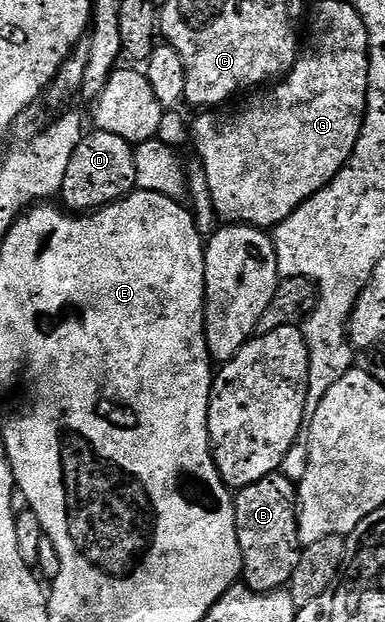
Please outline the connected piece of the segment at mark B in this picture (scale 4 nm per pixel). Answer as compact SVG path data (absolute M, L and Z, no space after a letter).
M282 475L264 477L236 494L232 520L241 552L241 576L244 588L253 593L272 593L288 586L299 560L297 506L294 482Z

